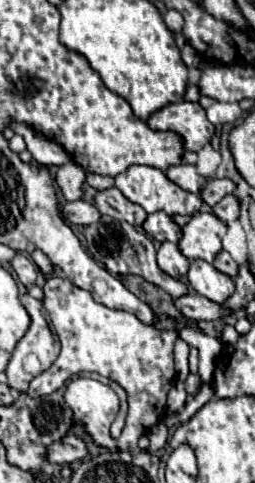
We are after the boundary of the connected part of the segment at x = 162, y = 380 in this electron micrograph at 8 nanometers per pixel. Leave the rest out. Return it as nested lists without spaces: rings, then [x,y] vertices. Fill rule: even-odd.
[[[52,275],[46,278],[43,305],[61,341],[61,353],[47,371],[29,383],[27,393],[35,397],[49,395],[61,389],[65,381],[79,371],[97,371],[99,375],[117,381],[129,397],[129,413],[121,437],[117,439],[117,447],[121,451],[133,451],[137,439],[165,415],[165,397],[175,383],[173,345],[179,335],[173,329],[161,331],[147,327],[133,313],[109,309],[97,303],[89,291],[79,289],[67,279]]]

